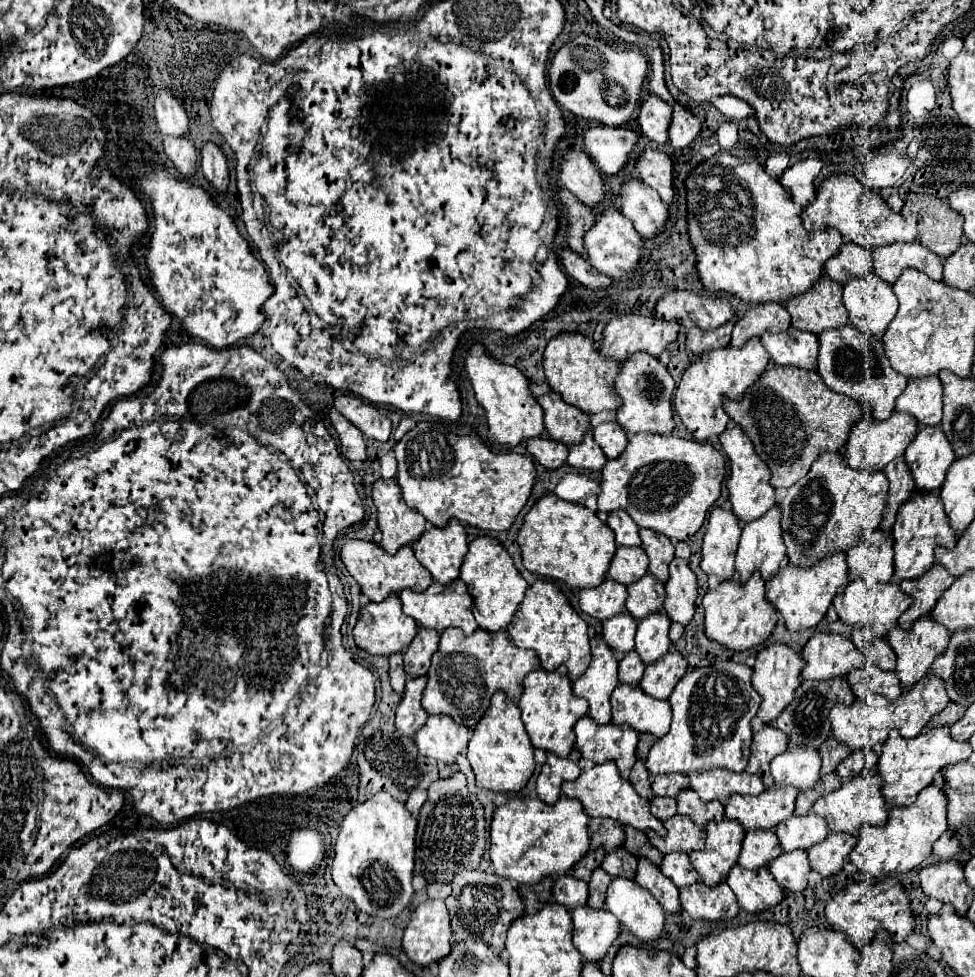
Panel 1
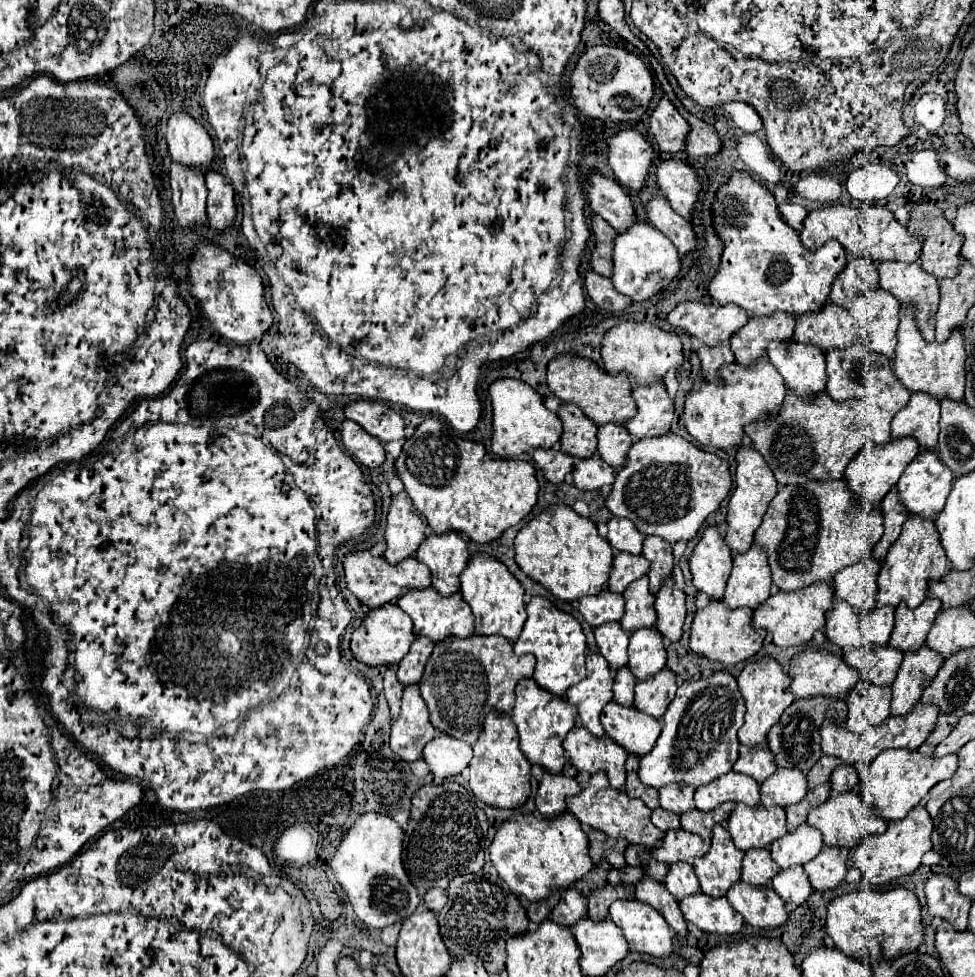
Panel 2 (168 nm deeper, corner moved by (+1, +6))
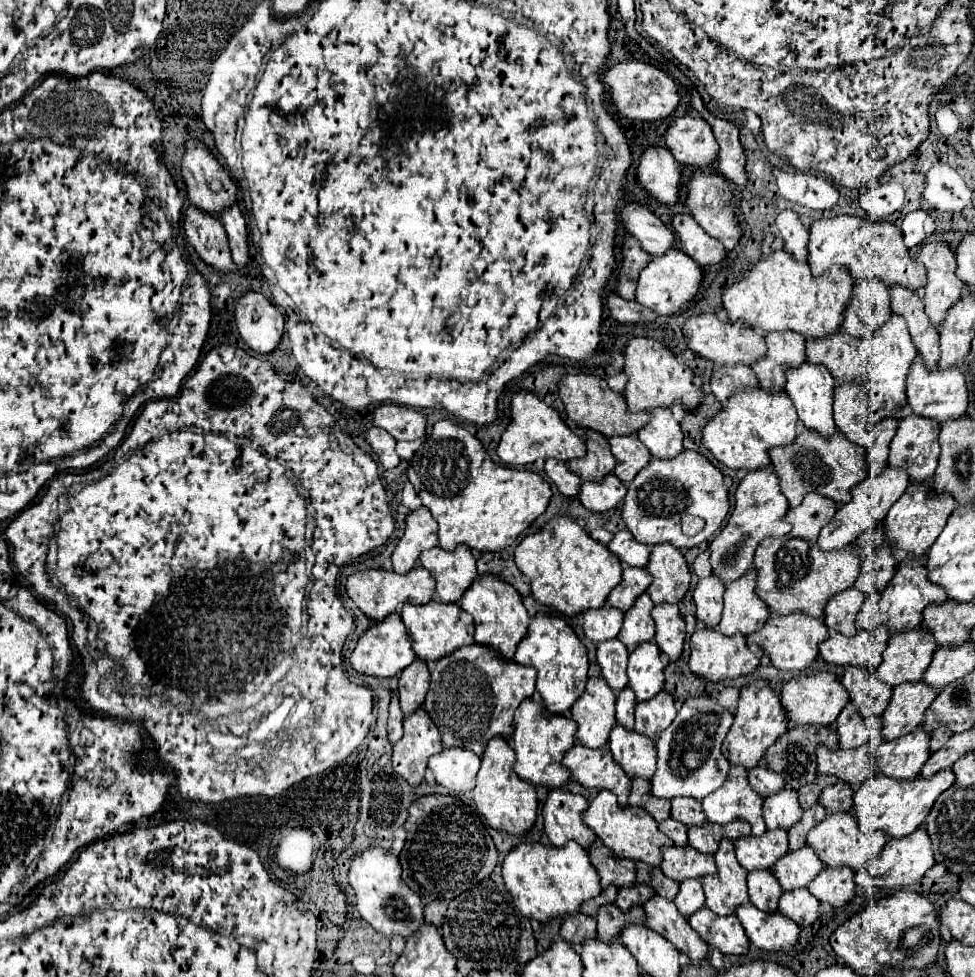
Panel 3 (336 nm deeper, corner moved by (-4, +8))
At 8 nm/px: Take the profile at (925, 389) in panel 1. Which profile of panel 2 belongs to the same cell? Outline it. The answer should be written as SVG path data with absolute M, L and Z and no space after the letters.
M912 393L908 405L892 421L892 439L914 437L920 447L934 449L938 443L940 403L928 393Z

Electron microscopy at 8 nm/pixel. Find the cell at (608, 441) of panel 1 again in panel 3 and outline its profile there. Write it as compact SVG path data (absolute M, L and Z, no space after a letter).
M633 433L617 435L617 437L609 439L609 445L611 445L611 453L617 459L617 467L613 469L613 473L623 483L629 483L633 479L633 475L637 471L641 471L641 467L645 467L645 463L649 463L649 459L651 459L647 447Z

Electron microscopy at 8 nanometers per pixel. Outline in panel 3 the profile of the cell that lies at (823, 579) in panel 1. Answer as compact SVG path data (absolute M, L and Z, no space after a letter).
M795 611L795 613L789 613L789 615L769 617L767 623L759 631L755 631L753 635L747 637L747 643L761 645L769 653L771 663L777 669L801 671L801 669L807 669L813 663L813 659L819 653L819 643L827 637L829 637L829 629L825 627L823 617L811 617L811 615L801 613L801 611Z

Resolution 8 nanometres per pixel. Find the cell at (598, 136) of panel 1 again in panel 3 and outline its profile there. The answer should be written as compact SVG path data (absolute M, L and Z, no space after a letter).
M645 147L639 165L637 181L661 203L675 203L679 197L679 163L673 159L671 151L665 147Z

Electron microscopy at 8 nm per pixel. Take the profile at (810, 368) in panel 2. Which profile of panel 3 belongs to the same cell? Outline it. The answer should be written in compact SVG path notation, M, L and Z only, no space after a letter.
M805 361L799 367L787 367L785 379L787 379L785 391L793 399L799 421L805 427L811 427L811 429L819 431L825 437L835 433L835 421L833 421L833 387L835 387L835 379L829 373L829 369L825 365L813 365L813 363Z

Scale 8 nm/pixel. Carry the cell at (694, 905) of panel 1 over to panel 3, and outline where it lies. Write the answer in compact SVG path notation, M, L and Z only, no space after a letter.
M701 907L689 917L691 927L709 945L729 955L745 955L749 939L737 919L737 915L717 915L707 907Z

